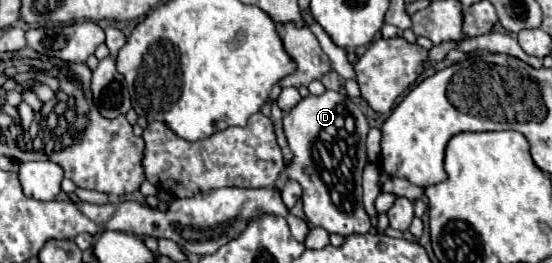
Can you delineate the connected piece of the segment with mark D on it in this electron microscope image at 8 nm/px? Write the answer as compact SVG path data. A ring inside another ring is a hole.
M325 90L321 96L305 96L283 118L283 130L293 150L293 162L285 174L303 186L303 210L311 226L321 226L329 234L367 234L369 216L361 202L361 174L365 168L367 118L359 106L343 92Z

